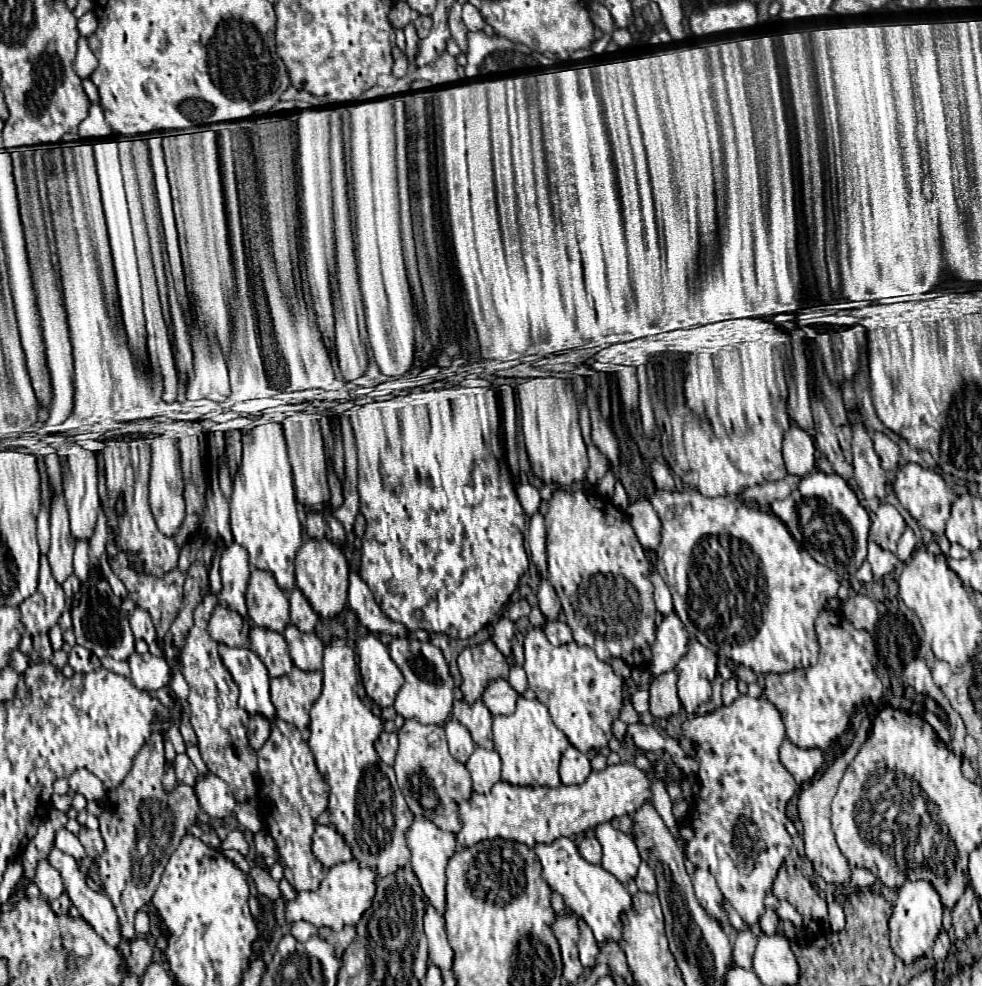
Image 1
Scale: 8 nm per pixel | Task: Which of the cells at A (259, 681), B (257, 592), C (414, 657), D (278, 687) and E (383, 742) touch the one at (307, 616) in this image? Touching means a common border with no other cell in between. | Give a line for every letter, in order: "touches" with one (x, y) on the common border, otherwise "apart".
A: apart
B: touches (288, 608)
C: apart
D: apart
E: apart

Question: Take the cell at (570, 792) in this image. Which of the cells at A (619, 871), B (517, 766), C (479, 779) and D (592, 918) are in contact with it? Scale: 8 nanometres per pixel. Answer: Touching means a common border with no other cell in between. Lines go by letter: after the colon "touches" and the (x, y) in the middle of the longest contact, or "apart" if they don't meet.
A: touches (599, 824)
B: touches (529, 785)
C: touches (487, 792)
D: touches (553, 841)

